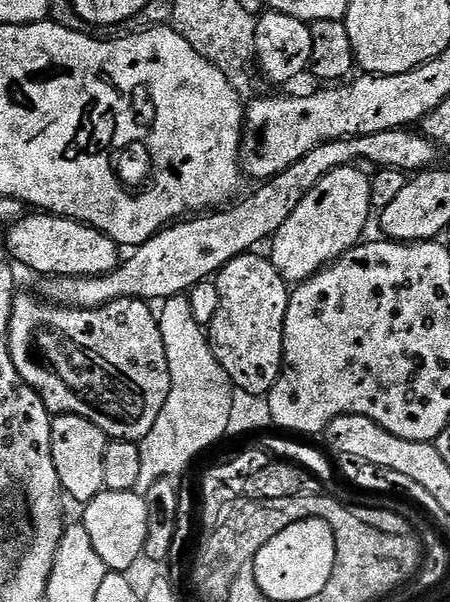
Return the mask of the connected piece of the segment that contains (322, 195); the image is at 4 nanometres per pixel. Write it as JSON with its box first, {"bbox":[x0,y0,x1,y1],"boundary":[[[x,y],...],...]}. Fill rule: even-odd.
{"bbox":[269,166,373,282],"boundary":[[[348,166],[325,174],[325,178],[301,198],[301,206],[285,218],[285,226],[269,241],[269,259],[284,280],[302,282],[316,276],[364,239],[363,231],[373,220],[370,186],[371,178]]]}

